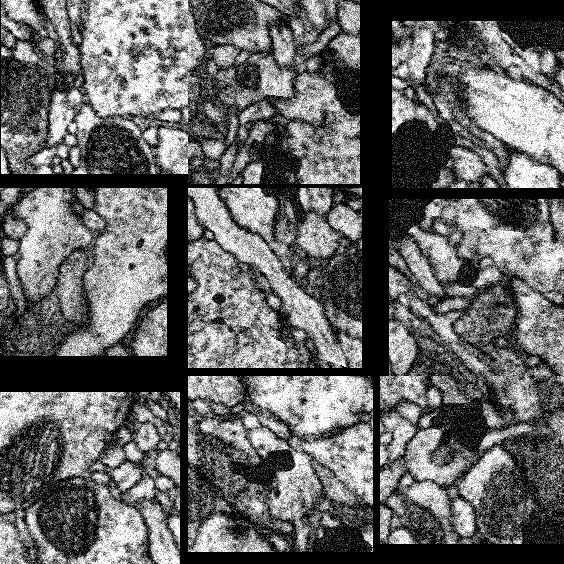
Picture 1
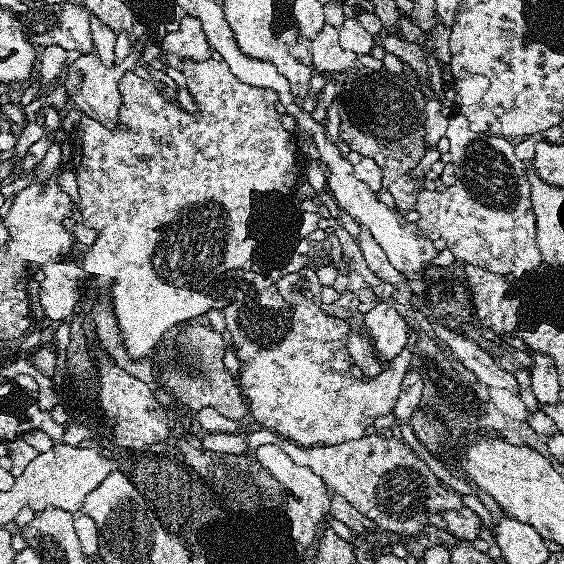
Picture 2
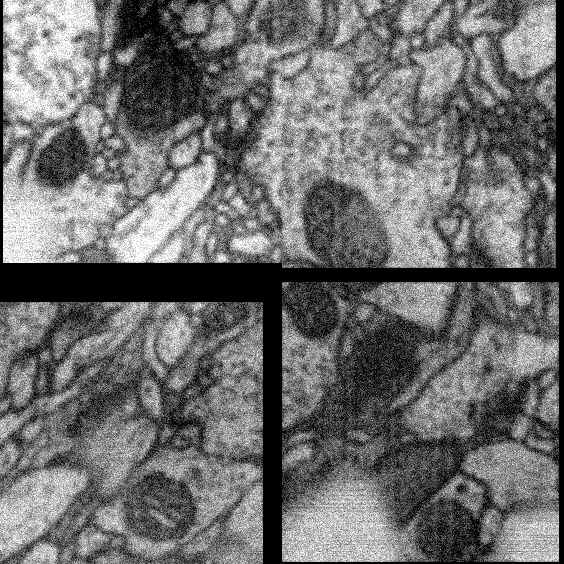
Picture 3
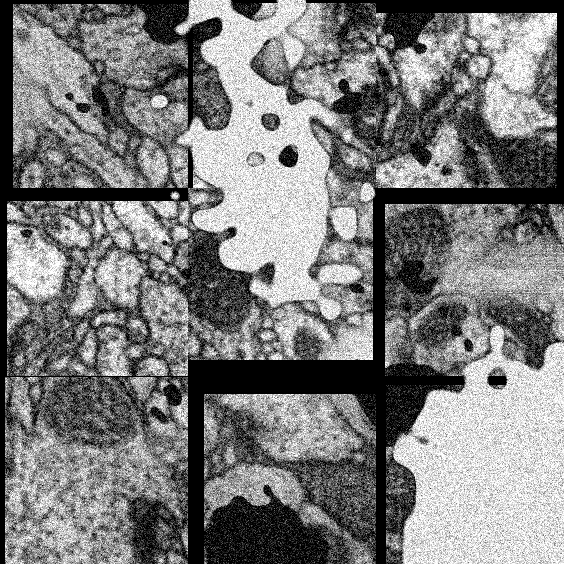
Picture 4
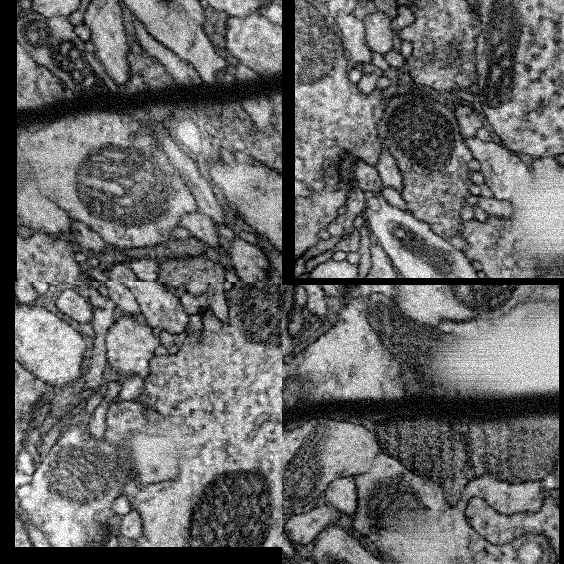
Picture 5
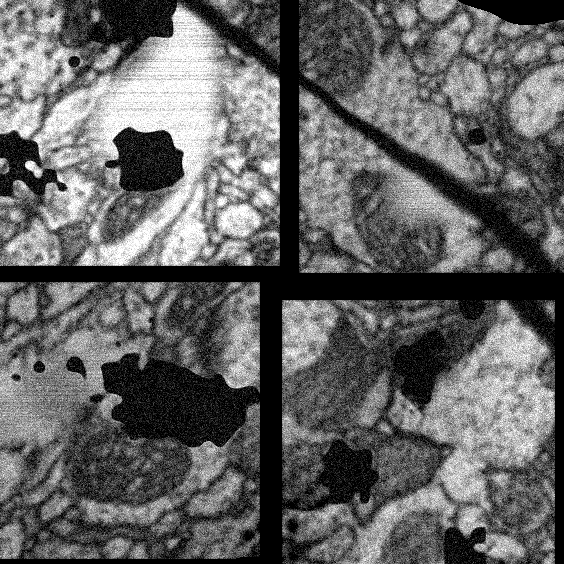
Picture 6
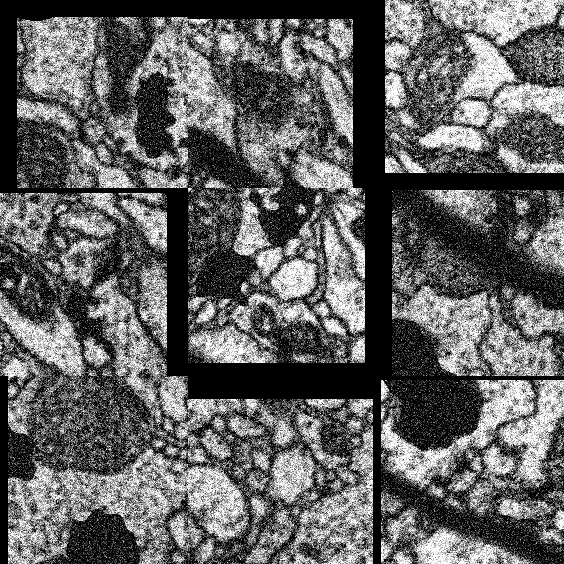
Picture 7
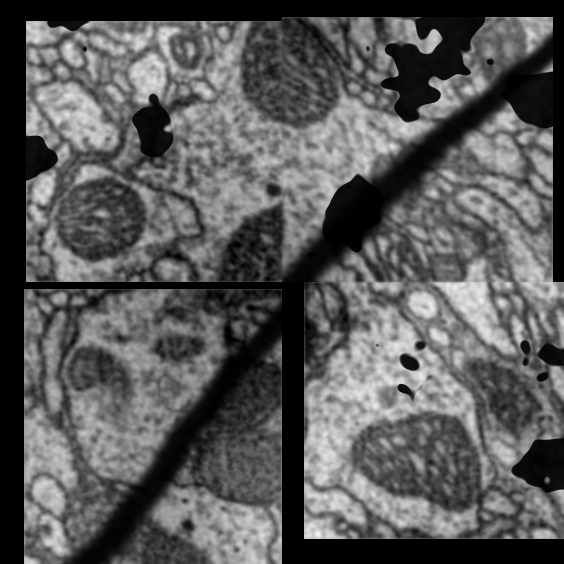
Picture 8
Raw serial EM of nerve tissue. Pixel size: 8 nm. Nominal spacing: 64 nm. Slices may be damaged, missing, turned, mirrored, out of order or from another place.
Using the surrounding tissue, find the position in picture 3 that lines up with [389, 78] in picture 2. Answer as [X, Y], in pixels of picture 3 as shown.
[159, 63]

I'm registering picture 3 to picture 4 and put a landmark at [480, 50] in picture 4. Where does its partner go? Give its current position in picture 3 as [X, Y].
[443, 211]

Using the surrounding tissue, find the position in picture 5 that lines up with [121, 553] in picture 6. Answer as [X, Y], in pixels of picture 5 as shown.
[140, 278]

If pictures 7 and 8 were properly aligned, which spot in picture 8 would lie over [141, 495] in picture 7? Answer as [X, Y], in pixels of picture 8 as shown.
[342, 149]

